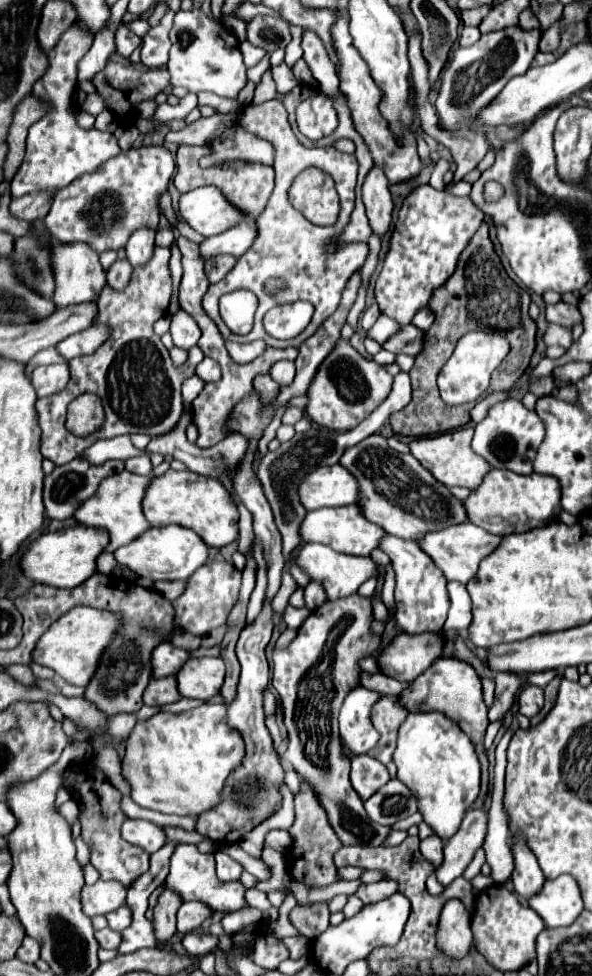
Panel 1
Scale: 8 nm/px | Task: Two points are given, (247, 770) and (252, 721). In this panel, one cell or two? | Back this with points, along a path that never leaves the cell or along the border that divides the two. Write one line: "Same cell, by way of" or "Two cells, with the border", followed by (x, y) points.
Same cell, by way of (250, 746)

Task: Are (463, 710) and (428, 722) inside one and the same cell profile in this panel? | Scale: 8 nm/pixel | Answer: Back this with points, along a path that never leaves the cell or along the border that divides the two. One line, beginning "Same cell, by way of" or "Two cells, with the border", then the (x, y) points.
Two cells, with the border (409, 712), (417, 710), (437, 711), (444, 713), (452, 721), (456, 721), (460, 729), (468, 735), (475, 745), (476, 753), (481, 763), (481, 789)

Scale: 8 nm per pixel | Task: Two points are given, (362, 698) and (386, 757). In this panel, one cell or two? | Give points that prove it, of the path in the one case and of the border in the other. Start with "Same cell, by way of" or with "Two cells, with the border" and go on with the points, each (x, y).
Two cells, with the border (369, 754), (380, 742), (380, 732), (374, 727), (370, 717), (372, 705), (377, 701), (379, 694)

